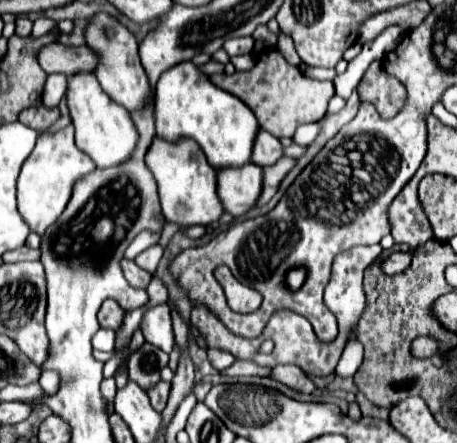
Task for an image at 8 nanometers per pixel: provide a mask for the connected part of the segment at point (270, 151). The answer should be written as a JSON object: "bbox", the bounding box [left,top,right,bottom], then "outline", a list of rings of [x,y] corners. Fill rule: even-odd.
{"bbox":[252,130,284,166],"outline":[[[260,130],[260,134],[256,136],[254,150],[252,150],[252,162],[258,166],[272,166],[282,156],[284,156],[284,148],[282,148],[280,140],[276,136],[268,134],[266,130]]]}

